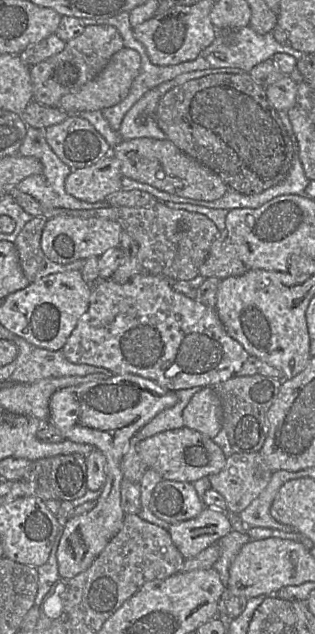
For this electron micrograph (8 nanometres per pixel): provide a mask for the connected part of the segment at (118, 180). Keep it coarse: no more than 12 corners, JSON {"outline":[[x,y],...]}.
{"outline":[[109,154],[72,170],[65,190],[102,202],[122,189],[119,160]]}

